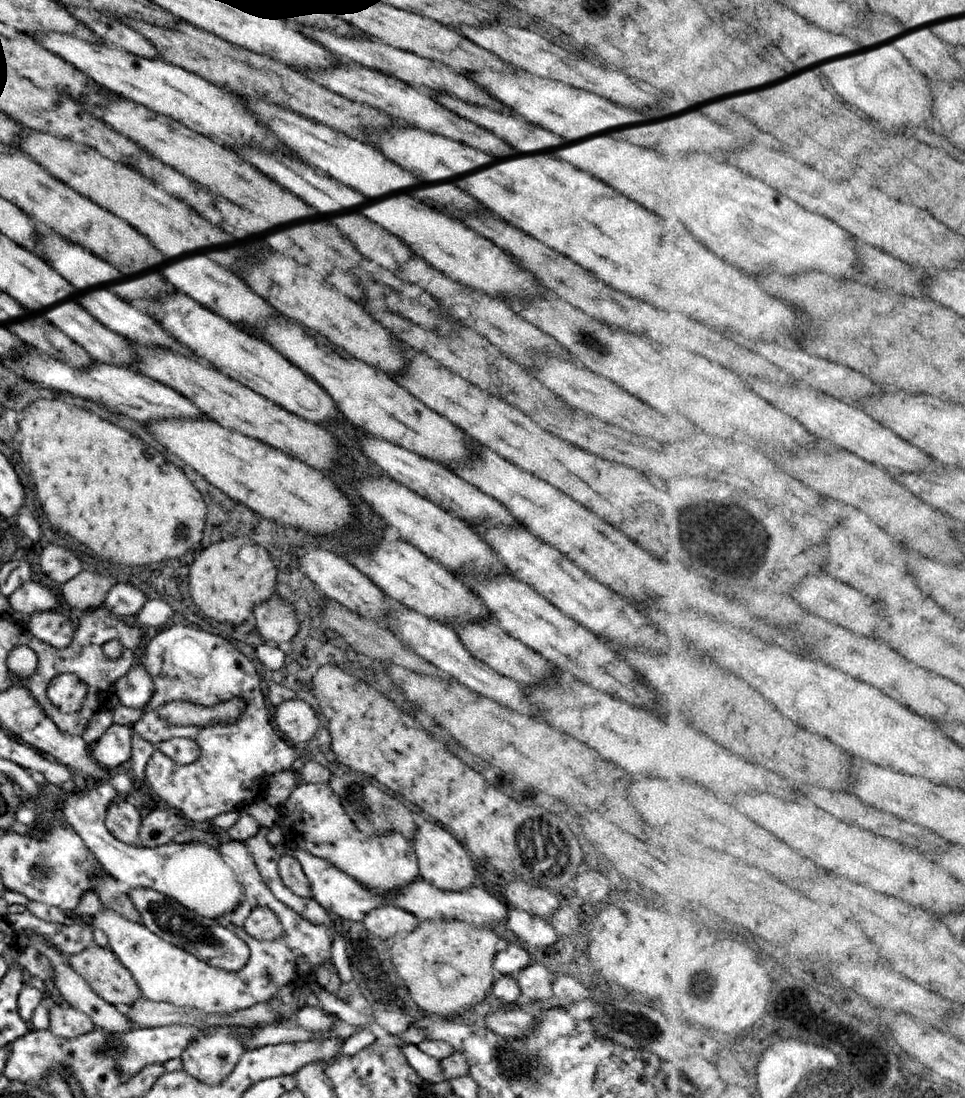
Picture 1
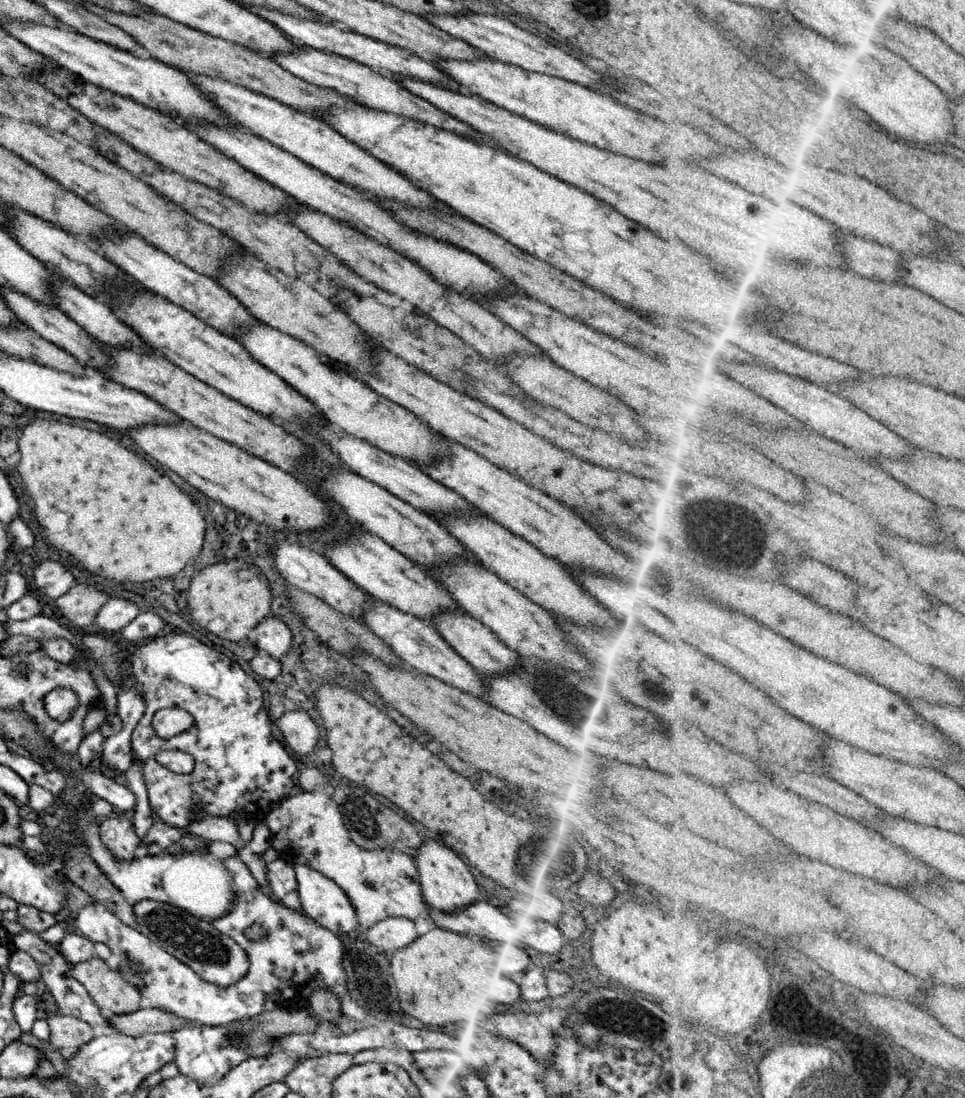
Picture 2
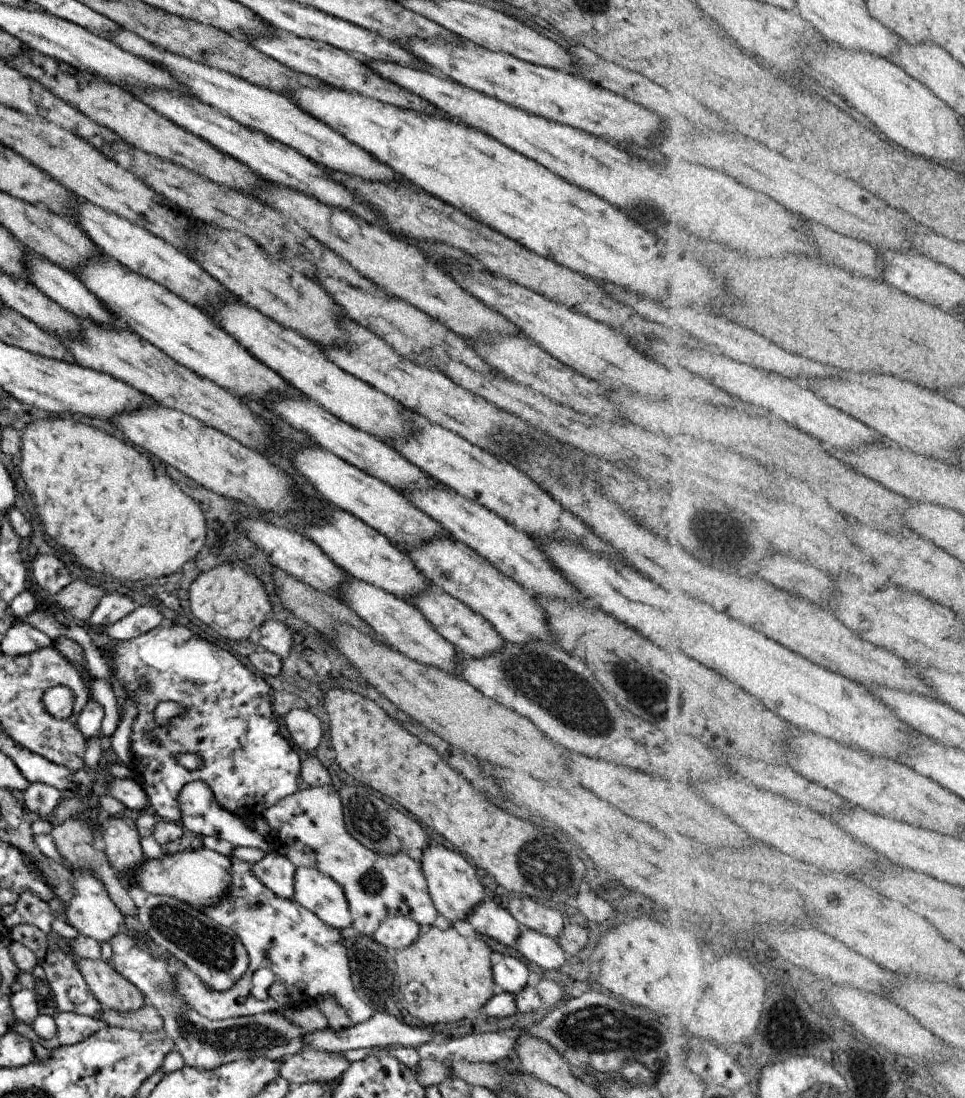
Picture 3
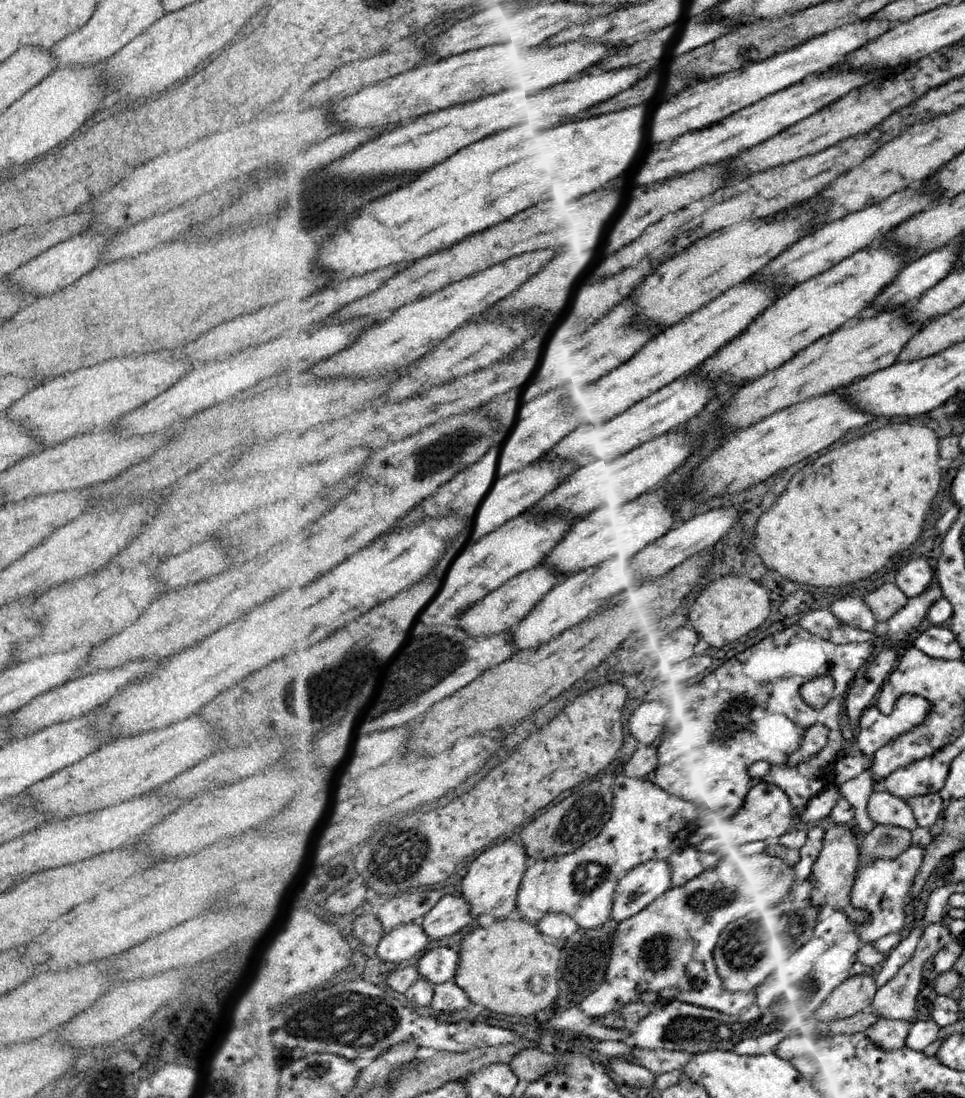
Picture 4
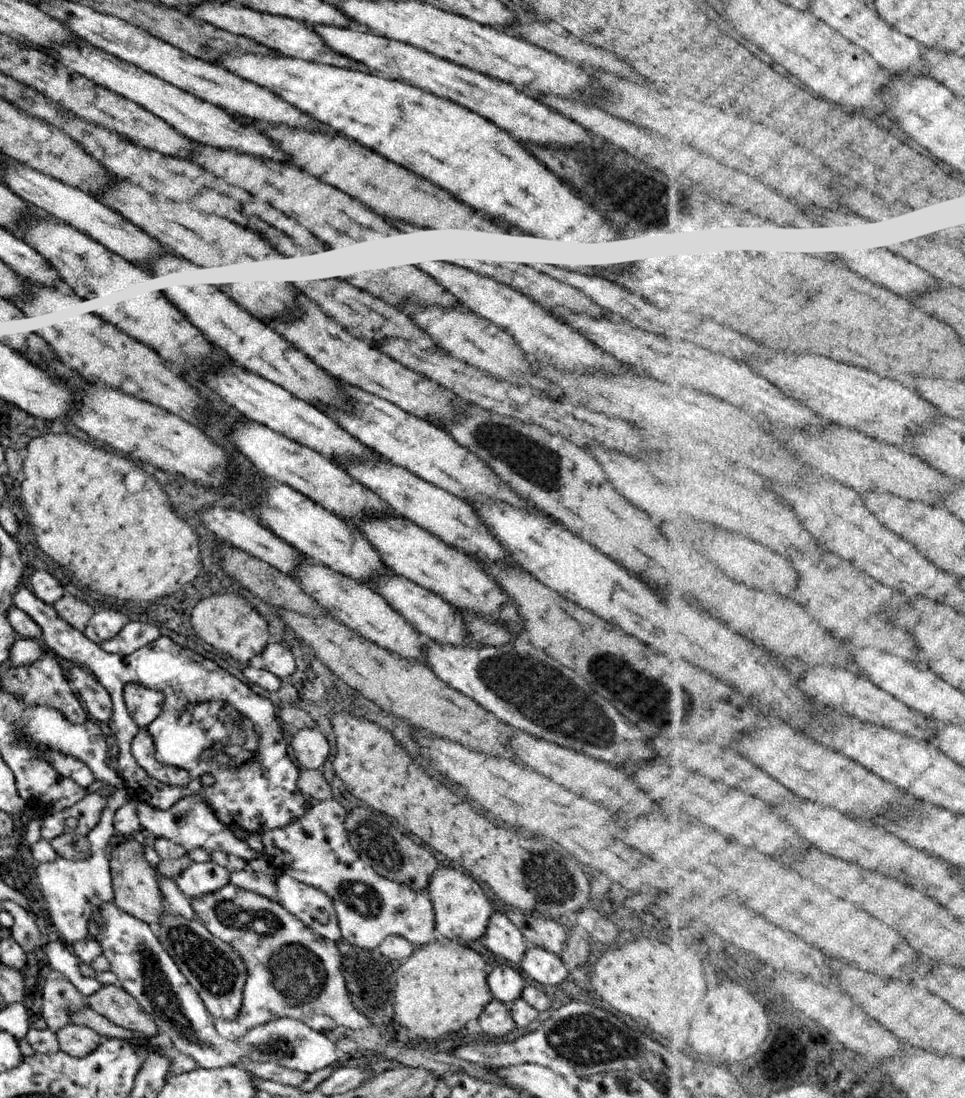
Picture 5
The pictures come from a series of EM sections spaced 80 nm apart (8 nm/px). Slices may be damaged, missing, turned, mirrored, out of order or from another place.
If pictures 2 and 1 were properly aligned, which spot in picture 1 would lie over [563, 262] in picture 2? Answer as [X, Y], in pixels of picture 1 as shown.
[562, 247]

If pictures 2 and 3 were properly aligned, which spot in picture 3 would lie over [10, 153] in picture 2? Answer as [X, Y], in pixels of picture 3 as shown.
[12, 147]

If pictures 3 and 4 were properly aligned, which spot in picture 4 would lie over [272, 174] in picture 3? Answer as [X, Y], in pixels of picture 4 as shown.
[677, 172]

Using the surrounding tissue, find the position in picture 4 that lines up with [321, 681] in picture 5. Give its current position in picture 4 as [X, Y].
[636, 657]

